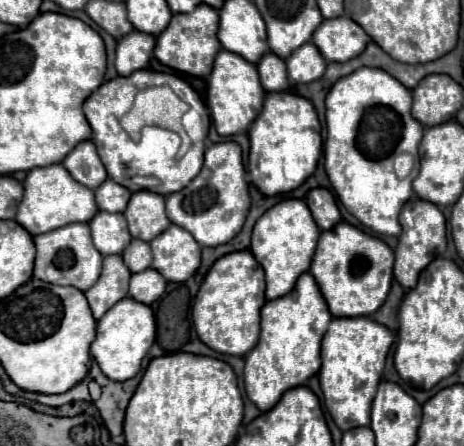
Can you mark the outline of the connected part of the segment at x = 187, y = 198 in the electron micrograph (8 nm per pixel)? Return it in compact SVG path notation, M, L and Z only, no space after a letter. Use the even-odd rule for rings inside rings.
M234 141L214 143L204 153L204 167L198 177L178 193L166 197L166 215L174 225L184 227L202 247L216 247L236 237L250 209L248 183L244 179L242 149Z

